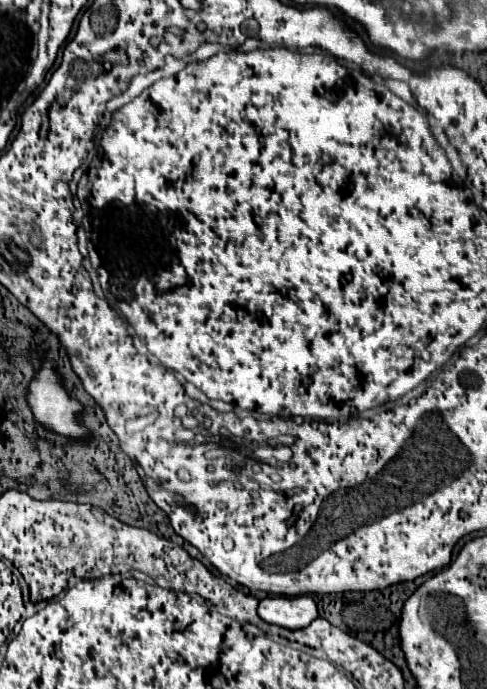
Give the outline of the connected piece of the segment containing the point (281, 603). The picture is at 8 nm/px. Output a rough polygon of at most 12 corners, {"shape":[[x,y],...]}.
{"shape":[[309,595],[265,597],[259,617],[279,627],[307,627],[319,617]]}

